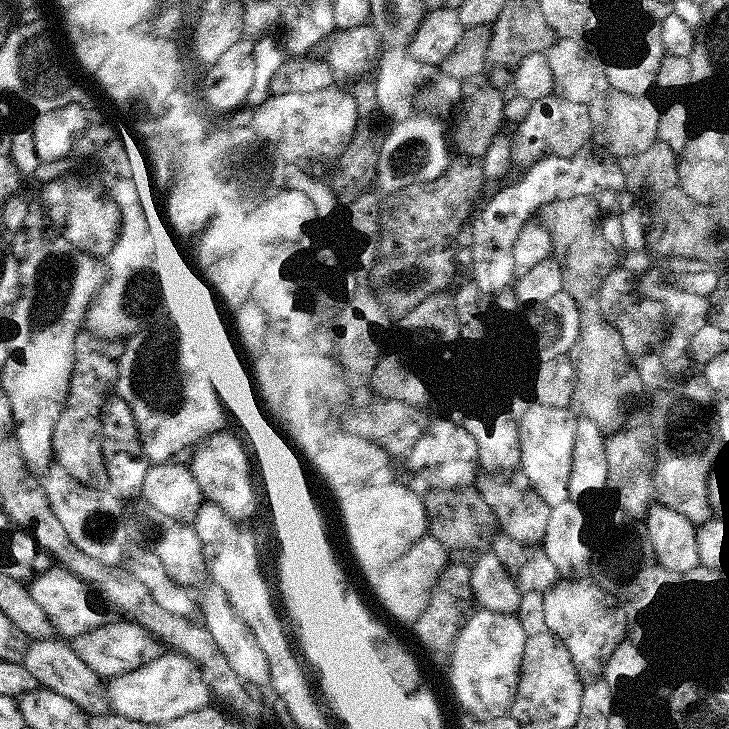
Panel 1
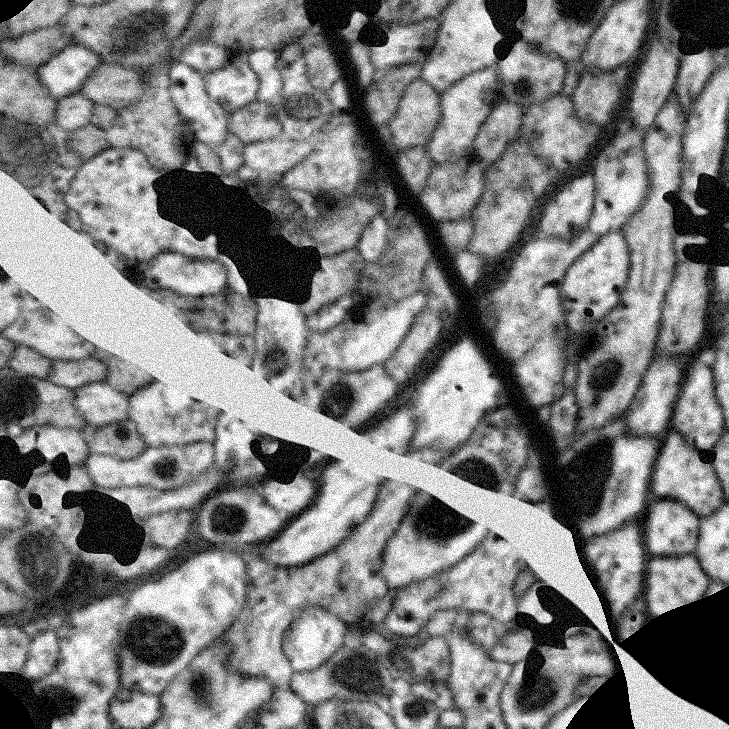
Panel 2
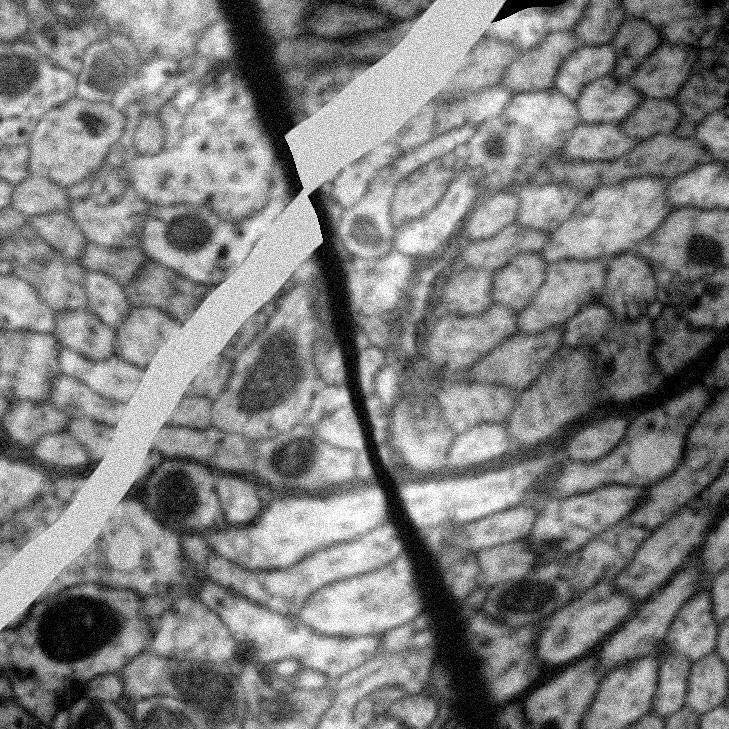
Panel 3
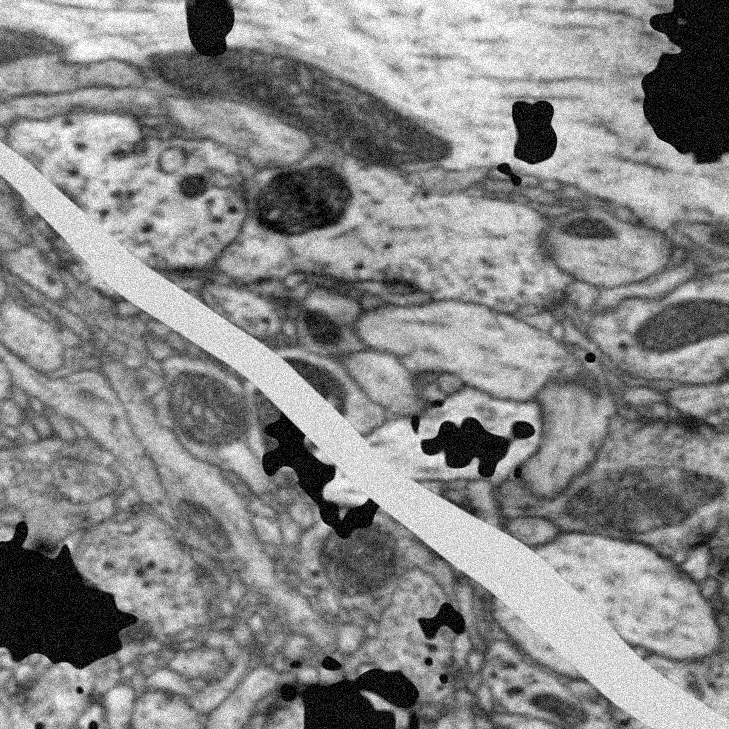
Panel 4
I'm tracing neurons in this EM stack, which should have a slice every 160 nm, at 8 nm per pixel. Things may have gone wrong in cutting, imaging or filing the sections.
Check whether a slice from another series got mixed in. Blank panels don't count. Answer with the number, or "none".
4

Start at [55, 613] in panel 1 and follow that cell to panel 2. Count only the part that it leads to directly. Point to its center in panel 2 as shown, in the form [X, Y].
[682, 473]

